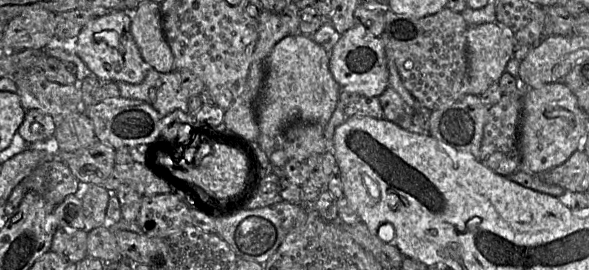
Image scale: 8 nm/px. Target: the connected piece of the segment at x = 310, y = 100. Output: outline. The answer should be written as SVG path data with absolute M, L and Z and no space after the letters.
M301 33L286 36L265 61L265 78L256 106L260 132L256 147L269 155L278 146L284 128L295 121L324 127L338 104L340 91L329 69L329 54L323 46Z

